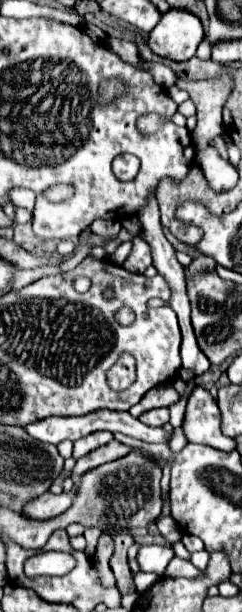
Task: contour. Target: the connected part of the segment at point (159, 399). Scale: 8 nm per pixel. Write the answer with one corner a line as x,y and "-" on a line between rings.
171,383
160,384
150,389
136,404
130,408
130,412
138,418
142,412
148,412
150,408
160,408
160,406
172,406
174,402
178,402
178,392
174,390
174,386

